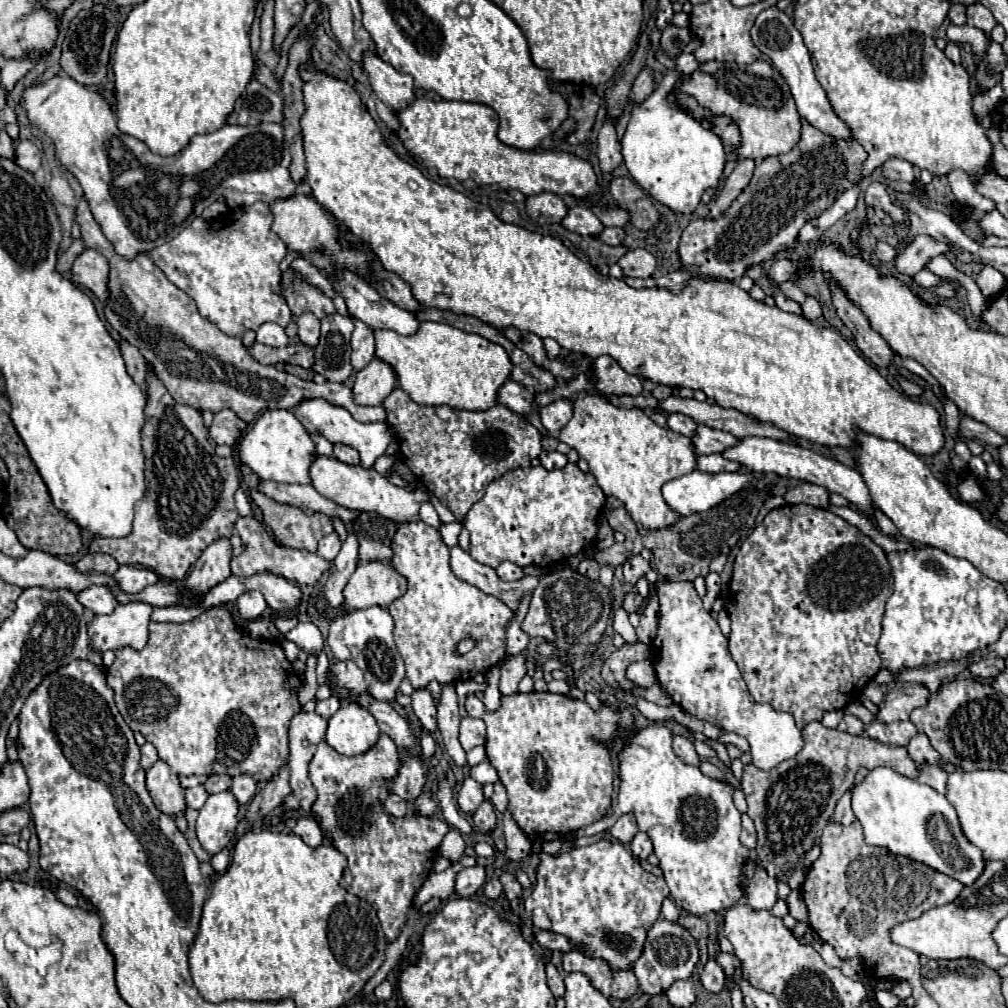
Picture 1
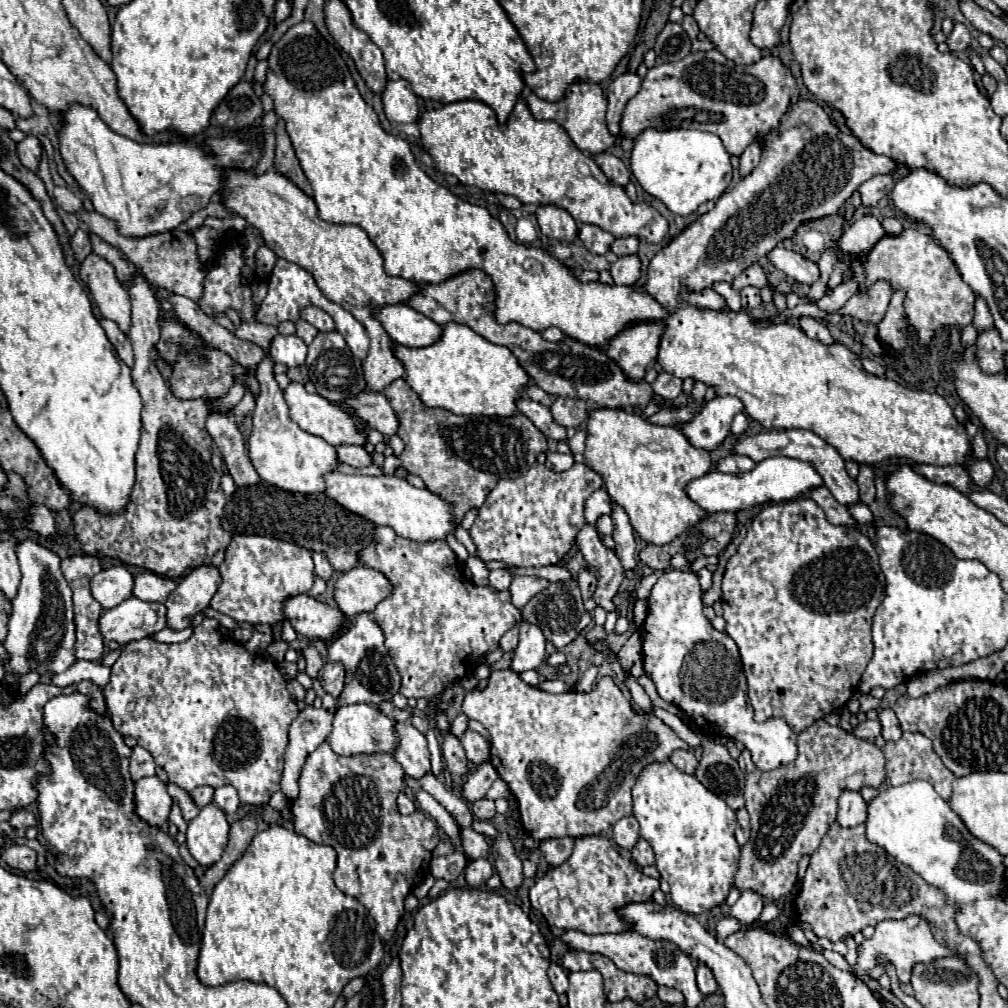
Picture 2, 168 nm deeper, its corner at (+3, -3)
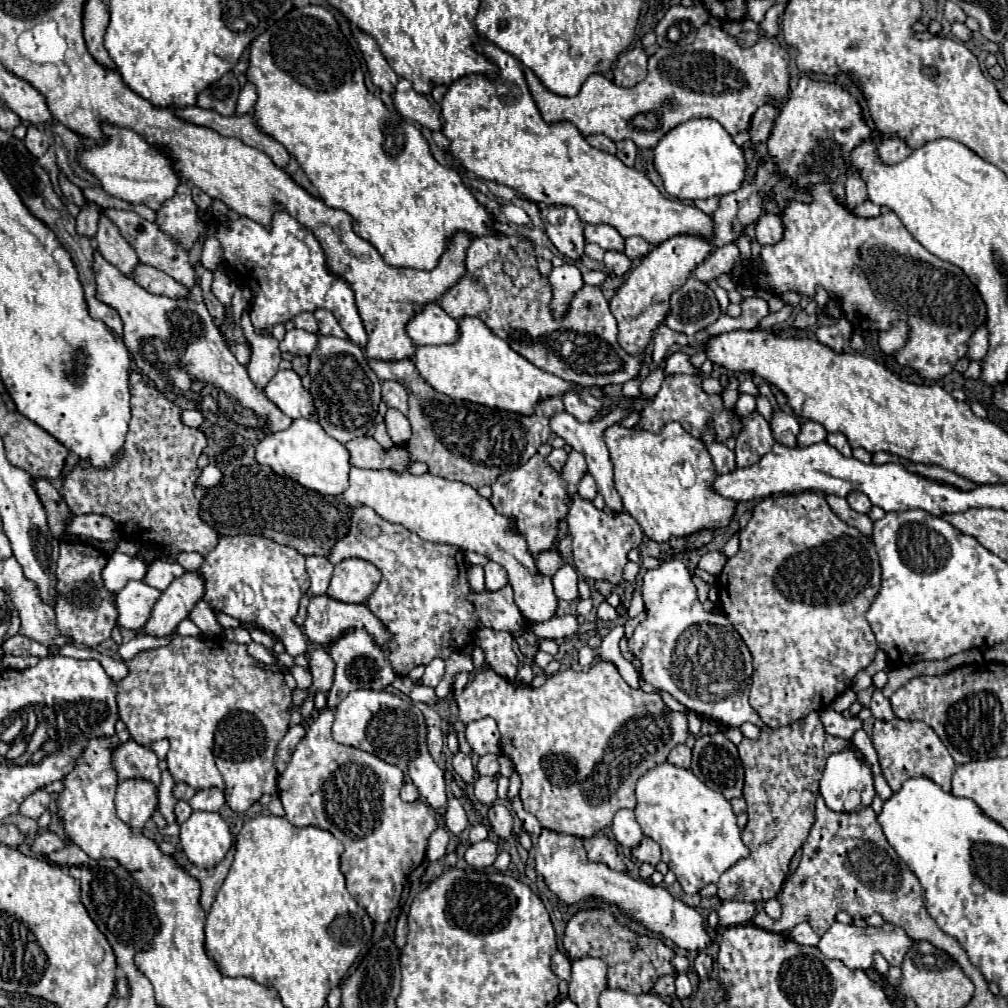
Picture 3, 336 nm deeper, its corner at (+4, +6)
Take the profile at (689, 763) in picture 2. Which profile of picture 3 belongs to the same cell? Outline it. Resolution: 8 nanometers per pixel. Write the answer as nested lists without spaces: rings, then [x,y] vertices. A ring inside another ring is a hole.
[[[677,745],[671,749],[667,761],[677,767],[689,767],[691,765],[691,749],[687,745]]]

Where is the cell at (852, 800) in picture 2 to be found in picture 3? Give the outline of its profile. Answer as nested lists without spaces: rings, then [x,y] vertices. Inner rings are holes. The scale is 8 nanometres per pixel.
[[[857,747],[833,753],[829,755],[827,765],[823,769],[819,791],[831,811],[847,813],[861,807],[869,807],[875,797],[871,765],[865,761],[863,753]],[[851,791],[857,791],[861,795],[861,803],[855,809],[845,807],[845,801],[849,799]]]

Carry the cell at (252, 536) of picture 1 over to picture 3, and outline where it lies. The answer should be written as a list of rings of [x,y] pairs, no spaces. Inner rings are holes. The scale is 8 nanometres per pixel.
[[[263,535],[221,537],[217,547],[205,555],[199,575],[205,581],[205,601],[213,609],[225,611],[243,625],[253,625],[275,635],[291,657],[307,651],[307,641],[293,621],[299,601],[309,589],[309,575],[301,553]]]

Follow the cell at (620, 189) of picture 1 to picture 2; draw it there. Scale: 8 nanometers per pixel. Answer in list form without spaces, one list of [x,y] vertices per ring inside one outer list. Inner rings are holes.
[[[600,152],[594,156],[598,168],[606,174],[606,178],[616,184],[616,186],[626,186],[630,182],[630,172],[628,168],[624,166],[624,162],[620,158],[616,158],[614,154],[606,154],[606,152]]]

